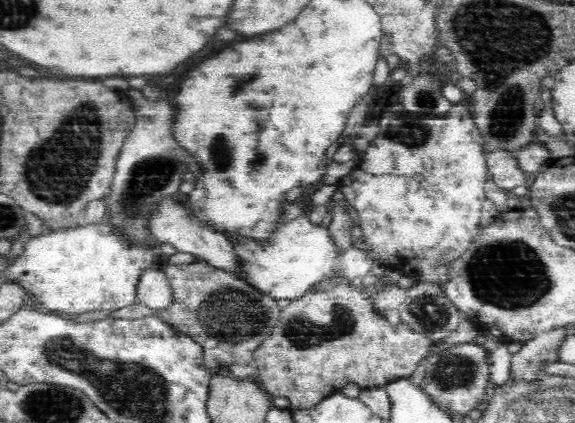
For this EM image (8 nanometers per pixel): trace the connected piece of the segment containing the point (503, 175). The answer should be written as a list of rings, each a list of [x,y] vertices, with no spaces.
[[[498,149],[485,154],[489,176],[500,188],[512,189],[524,185],[524,171],[518,166],[513,152]]]

